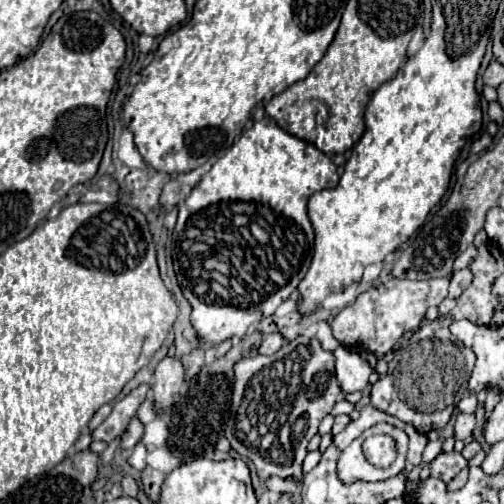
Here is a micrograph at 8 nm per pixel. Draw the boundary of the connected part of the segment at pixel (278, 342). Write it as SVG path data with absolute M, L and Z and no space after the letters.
M271 333L271 335L267 335L265 339L263 339L263 343L261 343L261 347L257 349L261 355L273 355L273 353L277 353L279 349L281 349L281 345L283 345L283 337L279 335L279 333Z

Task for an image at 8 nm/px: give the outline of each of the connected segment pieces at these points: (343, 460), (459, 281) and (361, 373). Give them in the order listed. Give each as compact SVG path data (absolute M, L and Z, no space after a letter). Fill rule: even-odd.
M379 423L379 425L371 427L371 429L367 429L361 437L357 437L357 439L341 453L341 457L339 457L339 467L337 467L337 469L339 469L339 477L341 477L341 481L345 481L345 483L351 483L351 481L355 481L355 479L363 479L363 481L383 481L383 479L393 477L393 475L397 475L399 471L403 471L403 467L405 467L405 453L407 453L407 435L405 435L405 431L401 431L401 429L393 427L393 425L387 425L387 423ZM373 433L385 433L385 435L389 435L389 437L393 437L395 443L397 443L397 459L395 459L389 467L385 467L385 469L377 469L377 467L371 465L371 463L365 459L365 455L363 455L361 445L363 445L363 441L365 441L369 435L373 435Z
M471 269L453 271L453 275L451 275L451 285L449 285L449 299L457 299L457 297L471 285L471 279L473 279Z
M343 345L335 351L335 357L337 357L335 375L341 385L341 391L345 395L355 393L355 391L363 391L369 385L369 375L373 371L369 367L369 363L363 361L357 351L347 349Z

